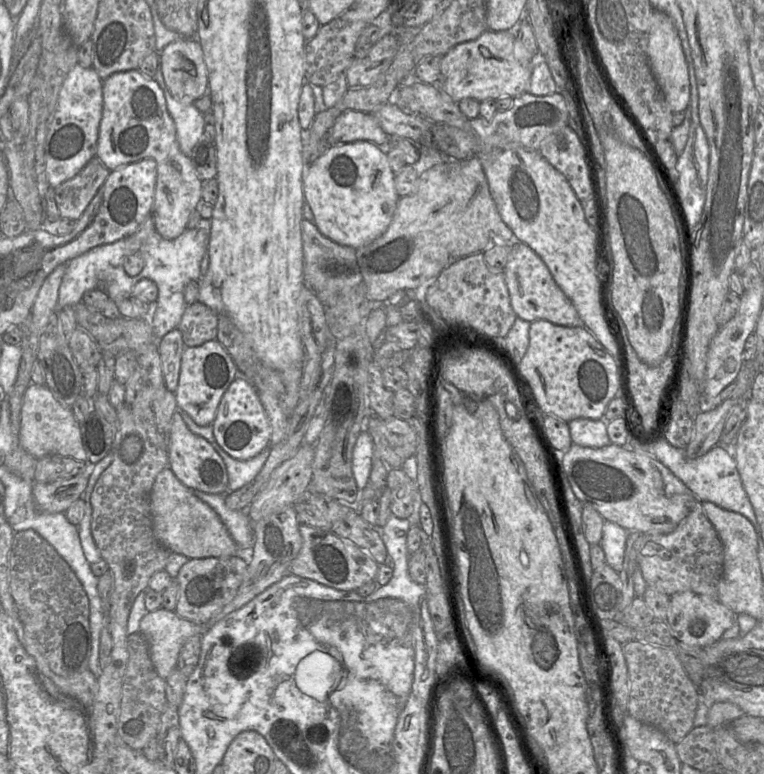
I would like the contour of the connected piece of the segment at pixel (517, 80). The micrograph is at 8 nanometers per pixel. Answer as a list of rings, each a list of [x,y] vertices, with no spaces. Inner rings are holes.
[[[486,30],[477,39],[456,45],[444,55],[440,63],[441,87],[455,103],[465,98],[482,102],[517,97],[528,92],[533,67],[545,59],[539,52],[533,56],[510,30]]]

